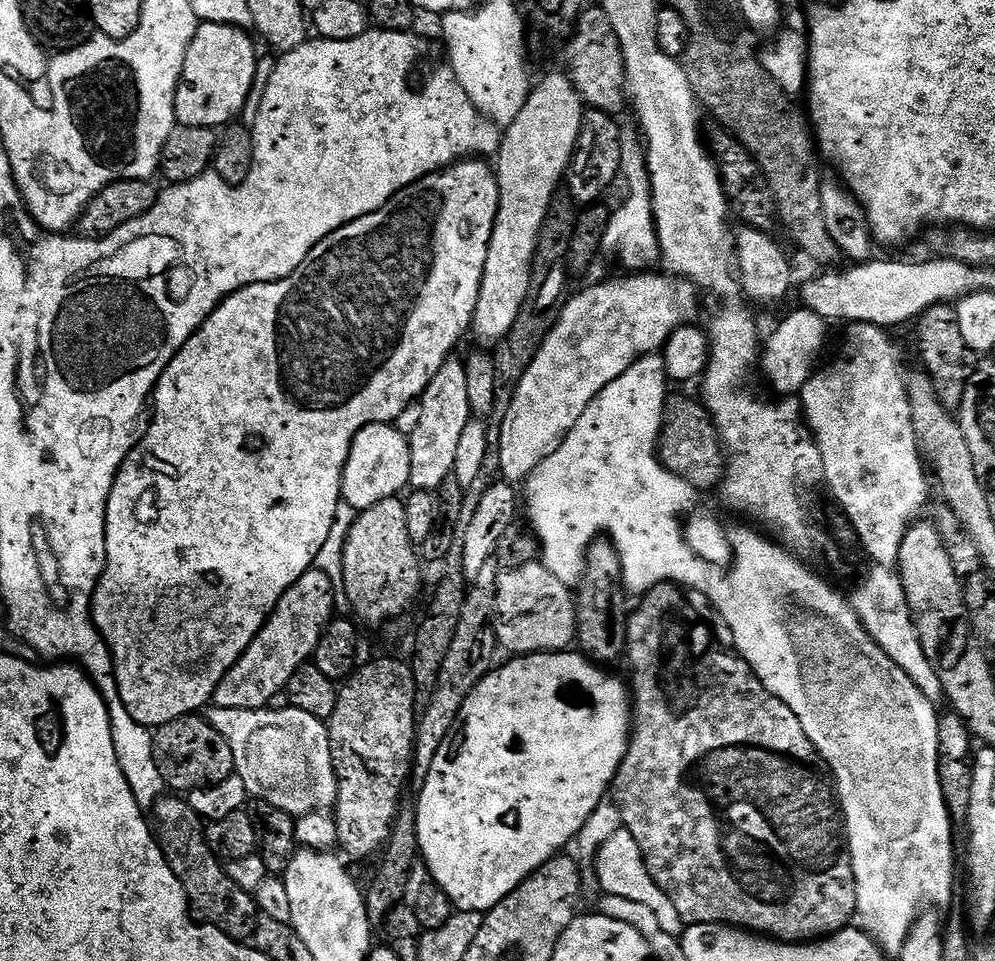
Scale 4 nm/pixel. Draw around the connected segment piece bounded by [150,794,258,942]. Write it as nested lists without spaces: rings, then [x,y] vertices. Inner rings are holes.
[[[165,794],[152,805],[150,820],[166,862],[170,870],[174,870],[174,878],[182,882],[184,892],[188,895],[188,903],[194,909],[195,915],[203,918],[211,927],[222,930],[232,939],[247,941],[252,934],[252,923],[258,915],[256,901],[253,893],[243,892],[228,877],[225,865],[208,849],[204,837],[206,824],[202,817],[189,806],[187,799],[176,794]]]

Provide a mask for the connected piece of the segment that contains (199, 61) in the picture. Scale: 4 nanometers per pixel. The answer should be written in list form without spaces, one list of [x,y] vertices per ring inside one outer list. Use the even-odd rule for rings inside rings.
[[[201,23],[197,27],[176,87],[177,125],[219,130],[239,117],[256,80],[256,48],[248,35],[245,29],[229,24]]]

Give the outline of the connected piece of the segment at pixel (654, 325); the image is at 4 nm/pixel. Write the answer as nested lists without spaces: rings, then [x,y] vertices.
[[[645,270],[639,274],[620,274],[617,280],[604,280],[584,288],[572,301],[559,309],[560,317],[555,317],[552,329],[542,342],[534,362],[526,370],[522,382],[518,382],[516,393],[507,410],[504,420],[498,425],[500,434],[500,476],[508,482],[527,481],[531,472],[574,430],[578,418],[590,406],[590,402],[614,378],[626,374],[634,361],[649,357],[650,352],[659,353],[674,330],[691,325],[696,316],[697,285],[675,274],[659,276],[656,270]]]

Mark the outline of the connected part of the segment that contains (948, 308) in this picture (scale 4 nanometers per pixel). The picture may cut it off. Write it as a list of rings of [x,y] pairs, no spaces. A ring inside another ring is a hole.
[[[951,303],[935,304],[933,308],[928,308],[921,314],[915,321],[914,327],[916,327],[916,340],[920,343],[920,358],[924,362],[923,369],[934,382],[934,390],[938,394],[938,398],[949,410],[959,409],[962,398],[966,394],[966,386],[976,373],[978,354],[974,350],[970,350],[970,346],[966,346],[966,338],[962,338],[955,307]]]

